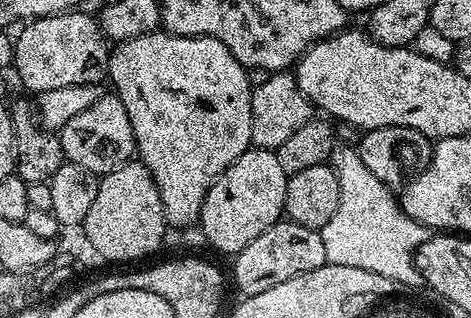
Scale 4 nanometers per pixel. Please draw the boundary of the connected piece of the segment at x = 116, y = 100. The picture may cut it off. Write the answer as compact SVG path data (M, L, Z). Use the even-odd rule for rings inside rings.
M115 95L100 96L94 107L86 107L86 111L74 115L66 127L59 129L58 136L65 161L73 161L78 167L86 167L86 171L97 175L114 171L119 165L133 160L136 153L130 115L126 115L126 107L122 107L120 98Z

